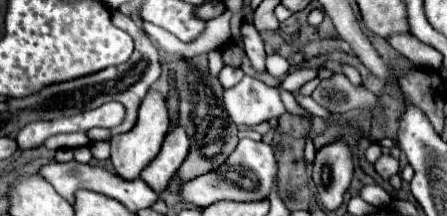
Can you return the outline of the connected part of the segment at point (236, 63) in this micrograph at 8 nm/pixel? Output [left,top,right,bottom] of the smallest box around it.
[221,38,245,68]

